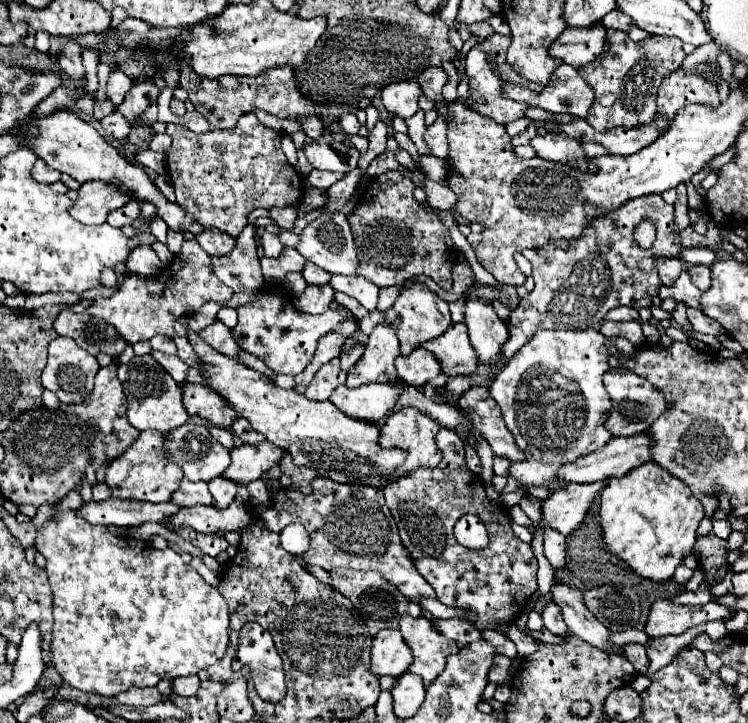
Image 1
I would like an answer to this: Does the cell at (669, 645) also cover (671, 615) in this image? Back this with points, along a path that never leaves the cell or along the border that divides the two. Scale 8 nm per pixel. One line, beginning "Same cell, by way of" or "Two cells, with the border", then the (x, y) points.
Two cells, with the border (649, 638), (664, 638), (666, 636), (671, 635), (679, 636), (680, 634), (685, 634), (690, 628), (698, 626), (698, 624), (705, 623)

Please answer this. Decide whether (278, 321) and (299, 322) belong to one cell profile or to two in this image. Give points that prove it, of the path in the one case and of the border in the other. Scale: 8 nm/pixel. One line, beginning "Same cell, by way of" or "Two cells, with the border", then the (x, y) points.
Same cell, by way of (295, 318)

